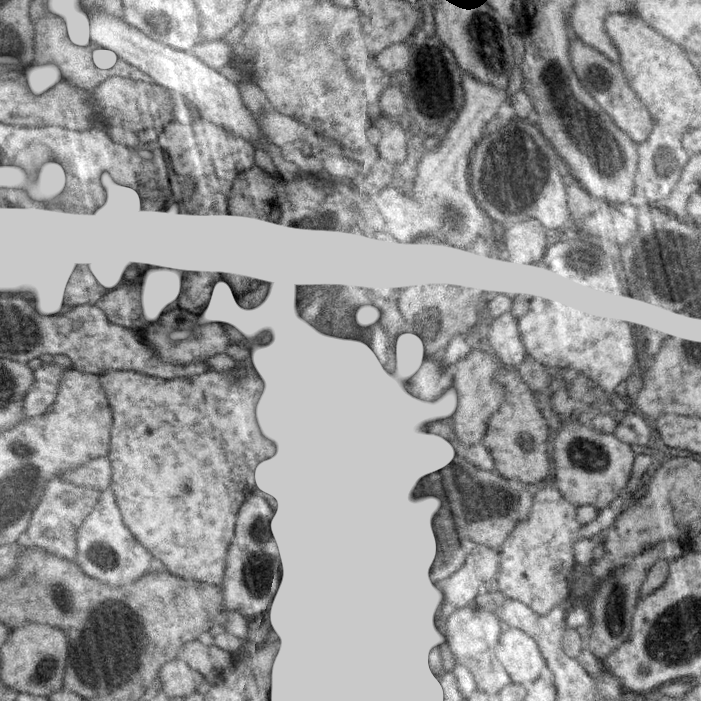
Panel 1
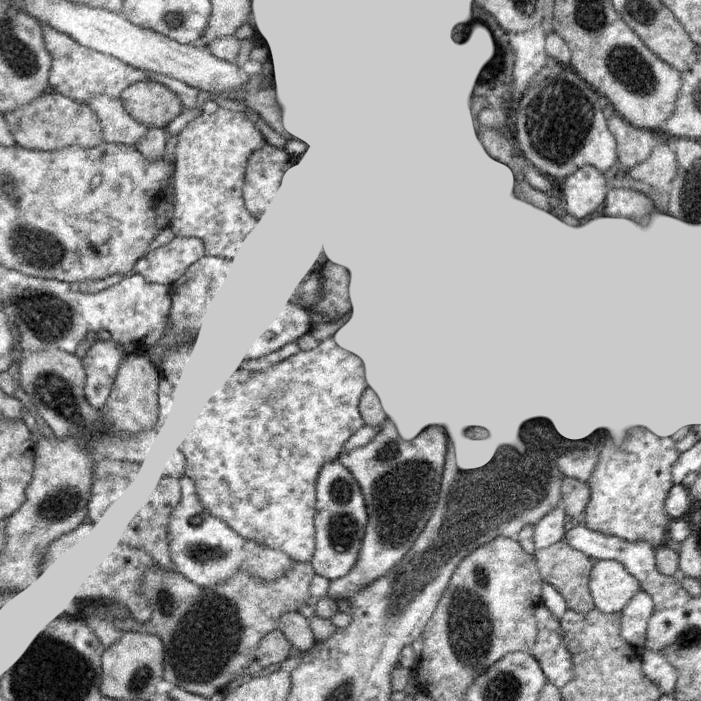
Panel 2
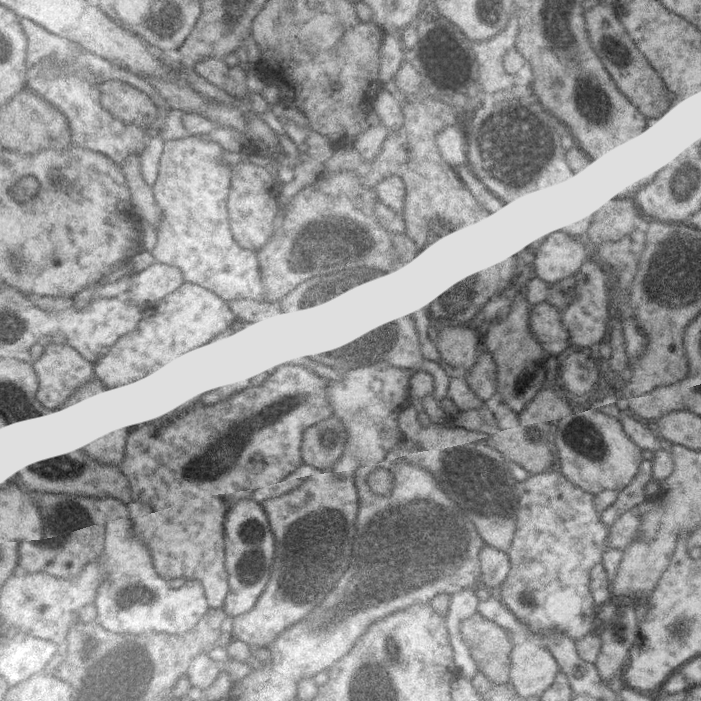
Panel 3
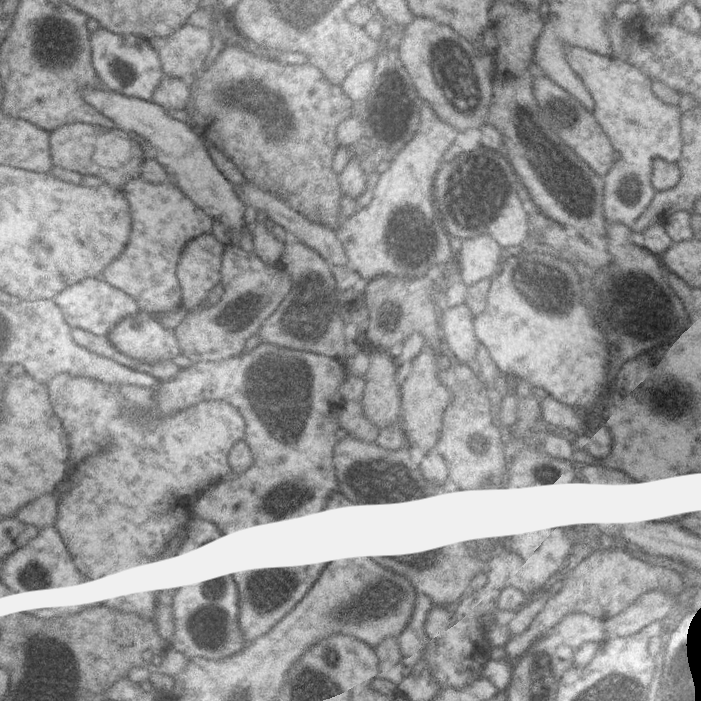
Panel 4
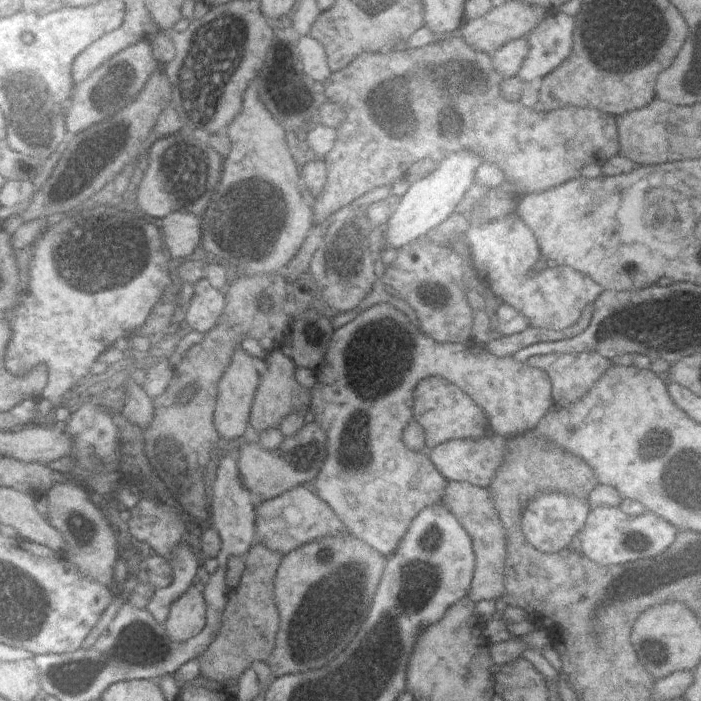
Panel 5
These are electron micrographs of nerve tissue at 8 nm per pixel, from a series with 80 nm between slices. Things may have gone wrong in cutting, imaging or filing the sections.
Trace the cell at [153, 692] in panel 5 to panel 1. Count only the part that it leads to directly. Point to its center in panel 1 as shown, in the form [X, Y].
[575, 689]

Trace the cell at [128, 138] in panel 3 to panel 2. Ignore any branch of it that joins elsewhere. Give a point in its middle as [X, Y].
[117, 127]

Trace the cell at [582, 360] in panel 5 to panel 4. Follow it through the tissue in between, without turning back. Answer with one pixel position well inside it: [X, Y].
[133, 485]

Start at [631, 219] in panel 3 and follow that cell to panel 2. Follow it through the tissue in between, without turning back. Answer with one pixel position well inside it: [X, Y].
[631, 146]

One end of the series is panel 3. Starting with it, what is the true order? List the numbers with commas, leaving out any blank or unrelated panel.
3, 2, 1, 4, 5

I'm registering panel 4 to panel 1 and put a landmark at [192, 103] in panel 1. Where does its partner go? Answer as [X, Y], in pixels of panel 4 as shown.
[152, 152]

